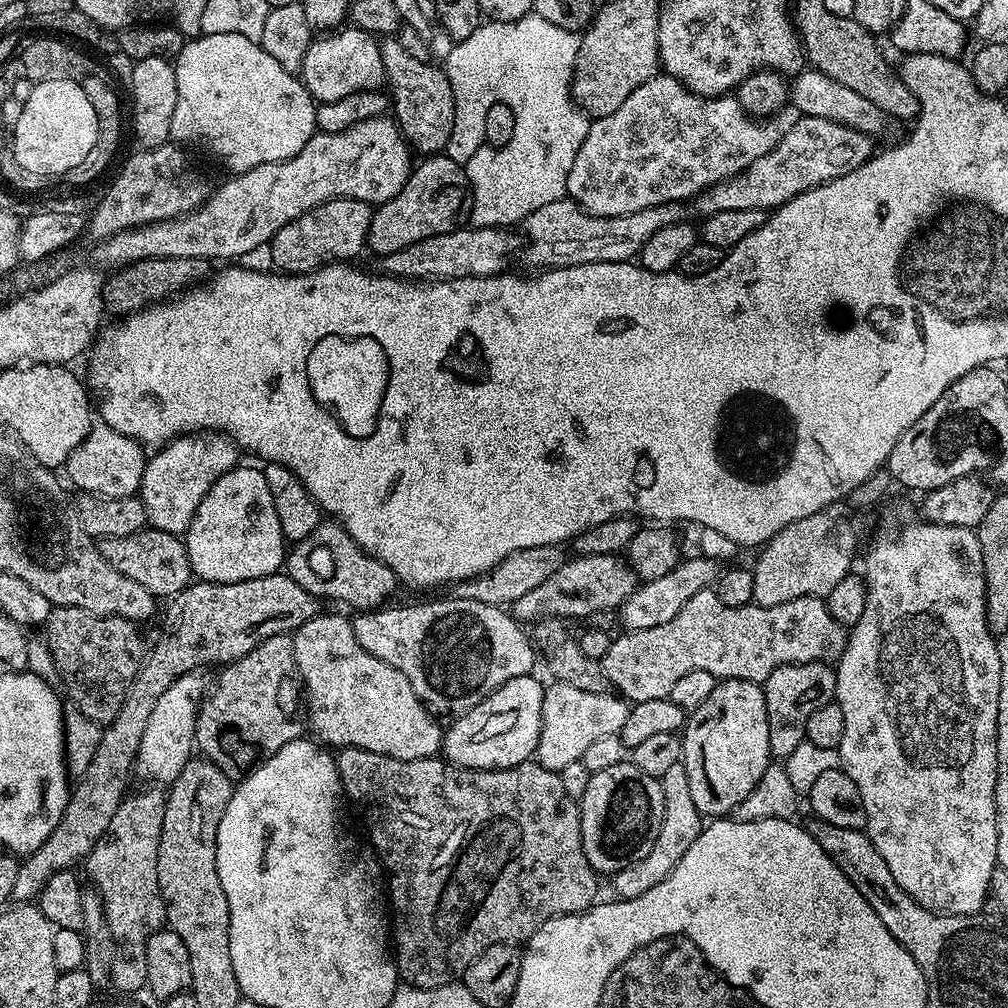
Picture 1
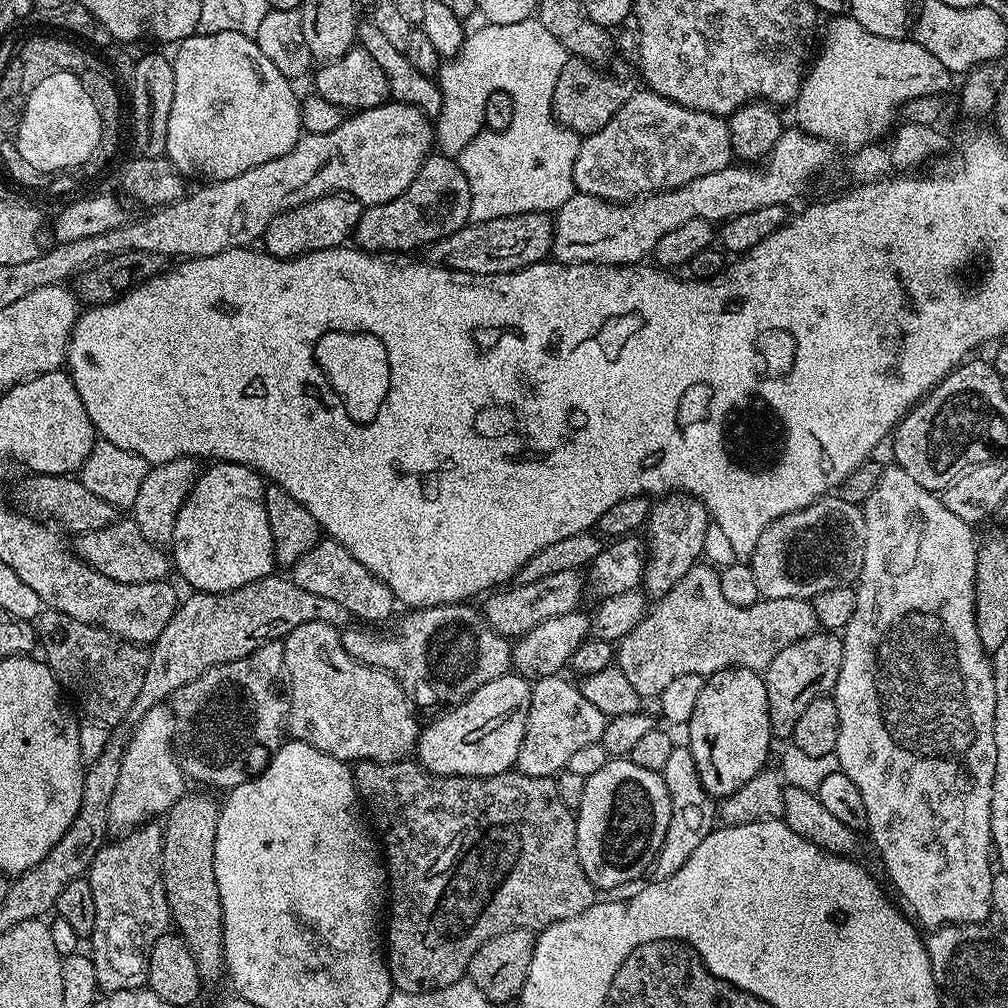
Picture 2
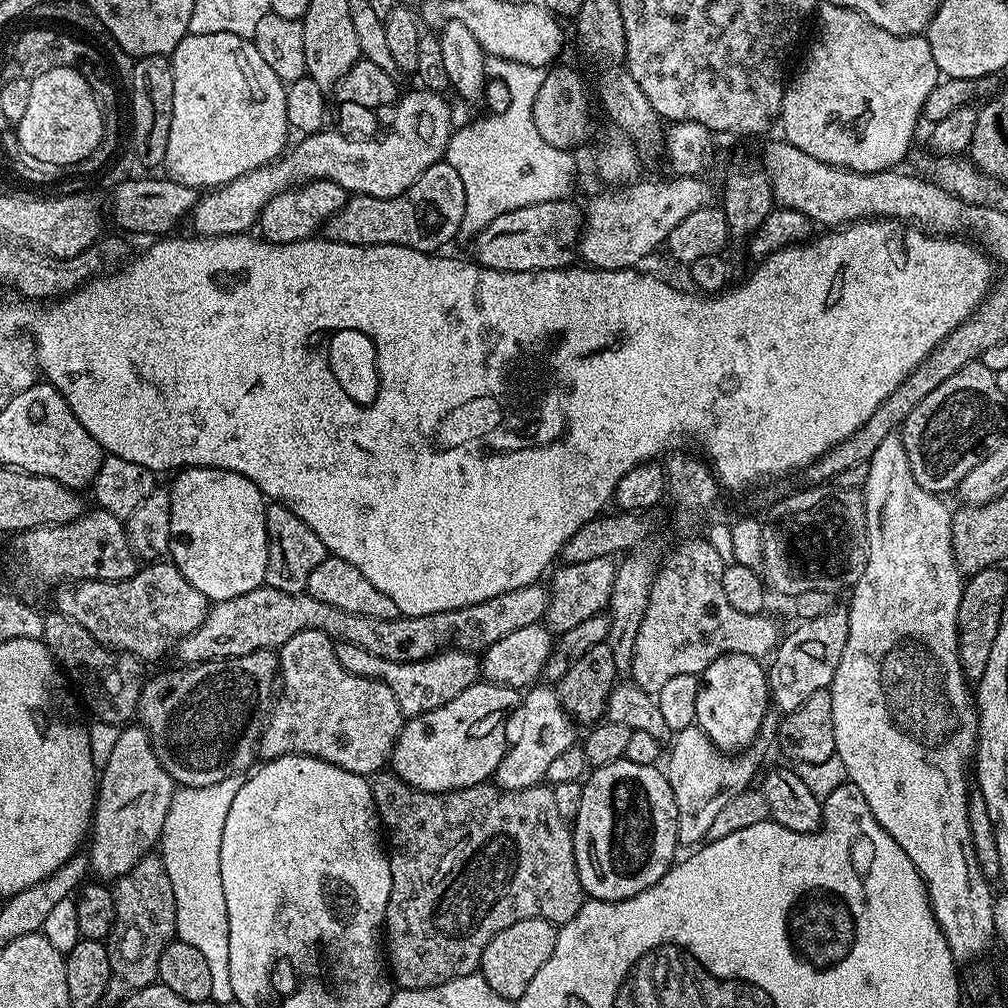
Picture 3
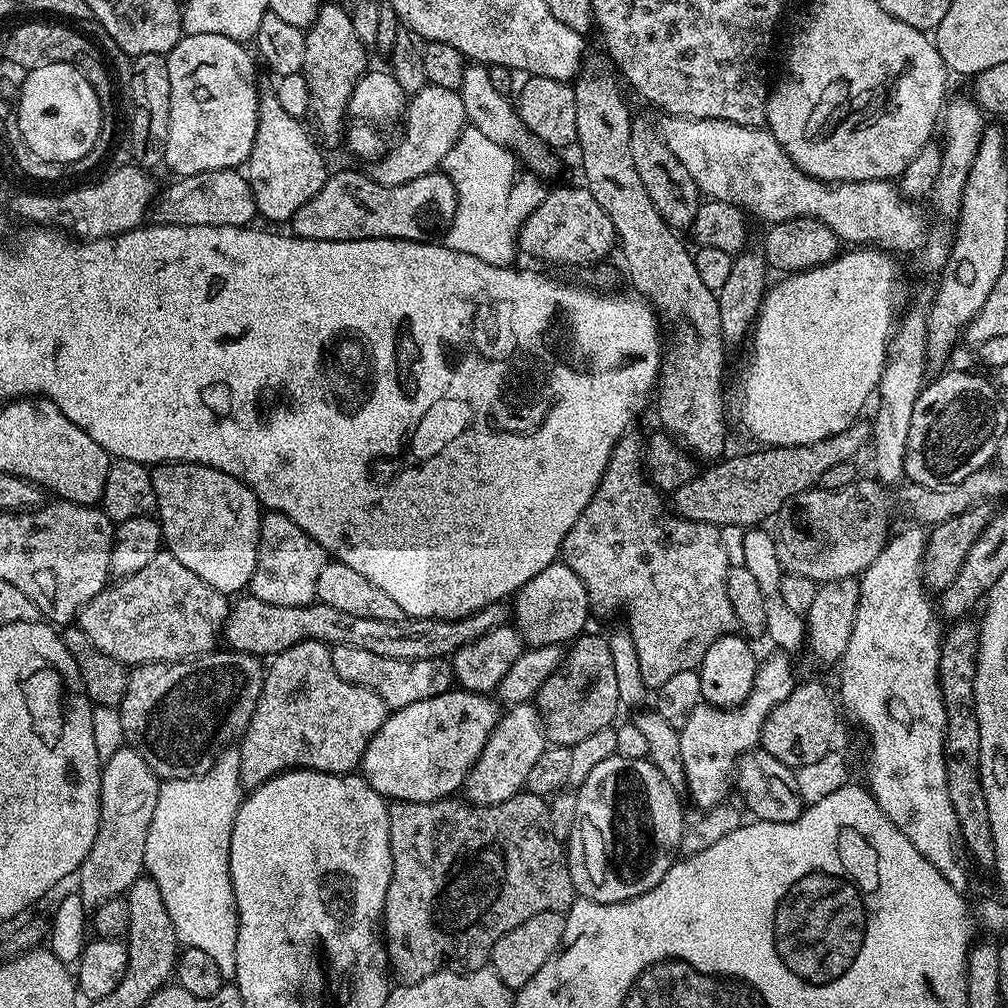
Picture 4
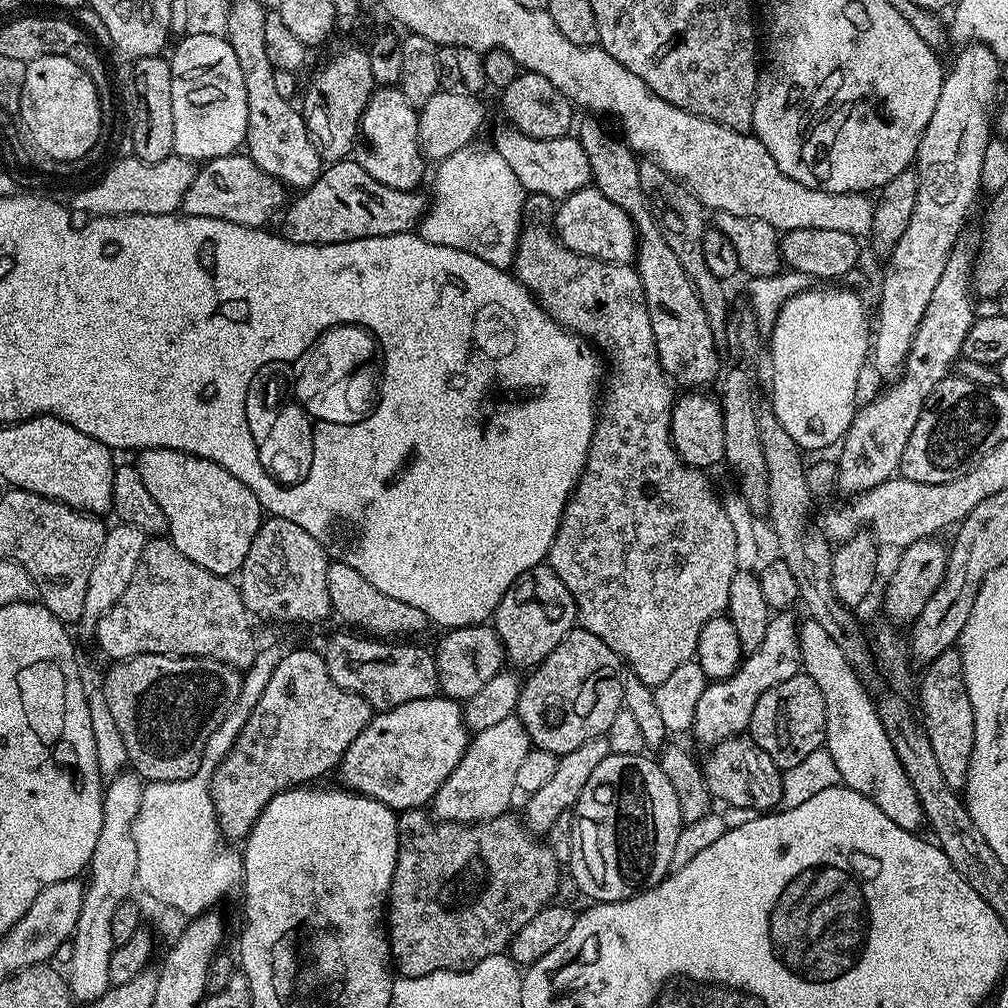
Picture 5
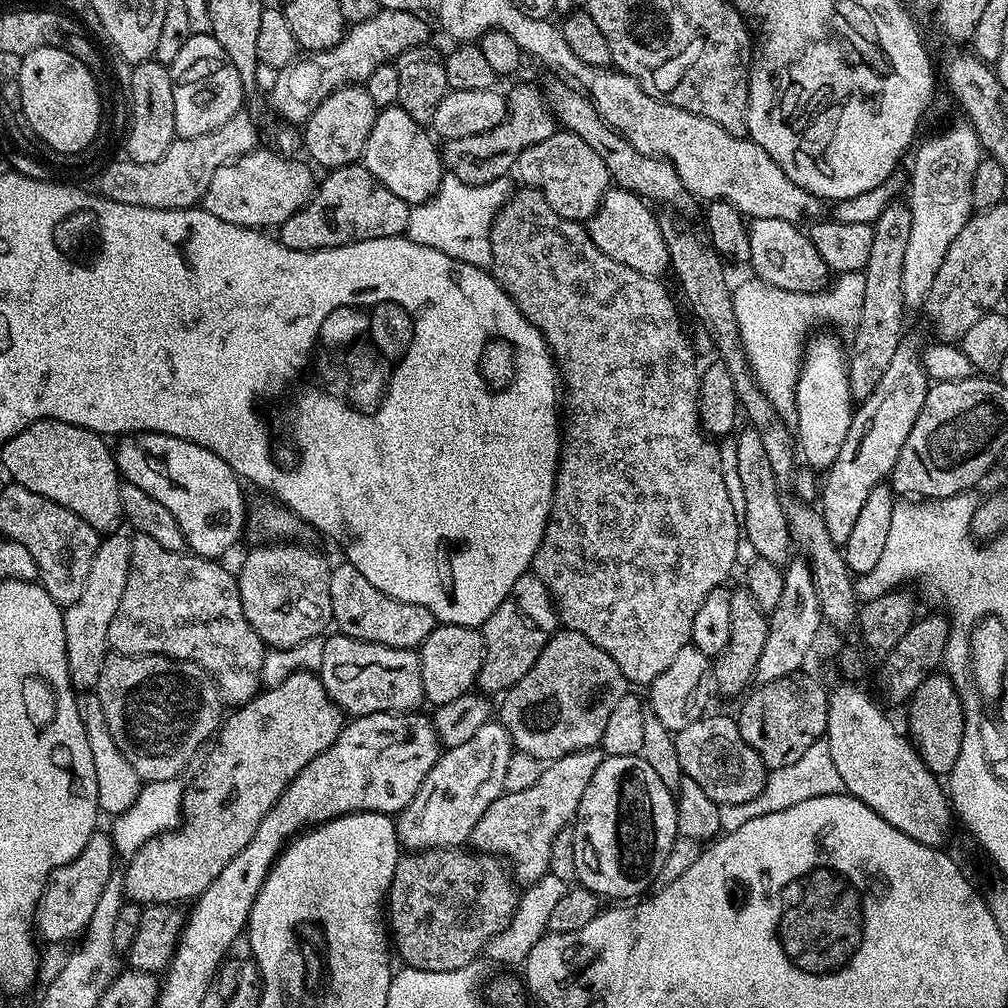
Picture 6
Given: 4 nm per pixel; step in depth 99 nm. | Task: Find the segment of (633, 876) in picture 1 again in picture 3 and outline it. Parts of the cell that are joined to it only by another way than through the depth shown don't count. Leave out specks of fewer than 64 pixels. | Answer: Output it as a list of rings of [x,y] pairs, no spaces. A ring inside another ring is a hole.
[[[768,711],[752,743],[733,756],[721,752],[714,746],[714,742],[710,742],[705,732],[695,726],[671,737],[672,749],[666,752],[666,775],[674,794],[674,806],[678,806],[678,841],[681,845],[696,846],[707,841],[710,825],[714,817],[726,807],[726,802],[730,802],[734,794],[742,794],[742,790],[753,787],[755,780],[752,779],[756,771],[758,776],[765,767],[764,755],[777,743],[780,721],[781,717],[775,711]]]

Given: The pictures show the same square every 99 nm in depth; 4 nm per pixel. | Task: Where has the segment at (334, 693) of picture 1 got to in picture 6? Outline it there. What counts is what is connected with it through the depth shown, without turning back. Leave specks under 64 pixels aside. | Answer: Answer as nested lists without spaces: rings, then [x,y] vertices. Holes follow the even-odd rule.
[[[295,672],[278,686],[264,688],[247,704],[229,711],[214,736],[216,749],[204,760],[200,773],[184,789],[183,823],[175,830],[160,833],[158,838],[148,840],[127,861],[128,869],[122,872],[124,894],[129,901],[141,906],[163,904],[175,905],[175,900],[188,900],[204,893],[206,886],[222,874],[222,869],[258,830],[258,822],[278,802],[286,786],[322,750],[326,750],[338,738],[346,723],[345,713],[326,694],[319,675],[314,672]]]

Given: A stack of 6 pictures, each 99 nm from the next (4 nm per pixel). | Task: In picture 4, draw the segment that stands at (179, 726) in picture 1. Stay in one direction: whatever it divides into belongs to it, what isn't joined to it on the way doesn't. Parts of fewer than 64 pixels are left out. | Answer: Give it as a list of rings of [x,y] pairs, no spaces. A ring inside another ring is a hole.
[[[122,747],[110,759],[103,761],[100,770],[100,821],[94,846],[82,862],[78,873],[78,893],[88,910],[98,907],[115,896],[124,896],[135,880],[141,879],[147,831],[150,829],[158,792],[162,781],[146,766],[142,754]]]

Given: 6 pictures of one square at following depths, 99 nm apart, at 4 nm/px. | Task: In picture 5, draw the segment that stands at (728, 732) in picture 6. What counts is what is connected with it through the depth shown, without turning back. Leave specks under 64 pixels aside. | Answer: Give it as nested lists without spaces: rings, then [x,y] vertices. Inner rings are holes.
[[[747,735],[731,736],[720,744],[711,745],[708,757],[703,757],[704,781],[721,805],[747,810],[772,810],[782,798],[782,770]]]

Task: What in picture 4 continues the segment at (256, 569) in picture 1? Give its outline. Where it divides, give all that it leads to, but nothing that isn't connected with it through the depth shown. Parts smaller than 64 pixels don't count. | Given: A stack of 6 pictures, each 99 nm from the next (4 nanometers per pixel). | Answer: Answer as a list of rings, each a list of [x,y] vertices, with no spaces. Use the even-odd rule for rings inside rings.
[[[165,462],[151,469],[152,485],[156,495],[156,512],[160,521],[163,547],[182,566],[194,570],[202,582],[214,586],[214,590],[225,594],[240,594],[251,585],[254,566],[258,558],[260,541],[260,518],[262,505],[251,488],[243,480],[234,478],[217,468],[201,464],[178,464]]]

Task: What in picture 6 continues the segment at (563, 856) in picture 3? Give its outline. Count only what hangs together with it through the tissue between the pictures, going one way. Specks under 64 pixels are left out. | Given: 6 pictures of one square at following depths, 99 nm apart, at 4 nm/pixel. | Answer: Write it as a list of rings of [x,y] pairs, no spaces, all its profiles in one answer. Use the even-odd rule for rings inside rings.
[[[461,846],[459,848],[425,848],[423,850],[412,850],[401,855],[399,862],[396,863],[394,878],[390,882],[390,890],[386,901],[386,920],[390,925],[390,940],[394,945],[395,955],[397,957],[400,955],[404,959],[403,963],[409,968],[430,970],[431,972],[462,970],[475,965],[477,963],[476,955],[479,957],[483,953],[487,943],[507,926],[510,920],[514,918],[516,909],[520,907],[521,893],[518,890],[516,892],[516,888],[518,889],[518,884],[510,871],[509,865],[501,857],[486,852],[469,850],[467,847]]]

